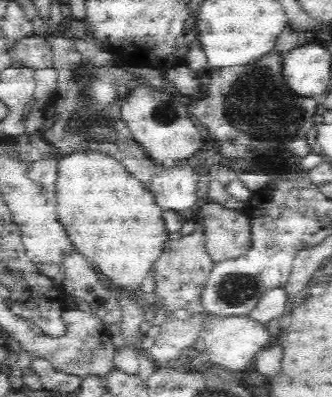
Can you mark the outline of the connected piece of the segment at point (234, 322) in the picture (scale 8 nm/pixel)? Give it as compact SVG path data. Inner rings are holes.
M248 316L216 317L212 319L204 331L201 348L205 357L214 365L224 367L228 371L244 371L253 363L259 351L267 348L270 343L270 332L266 326L250 319Z

